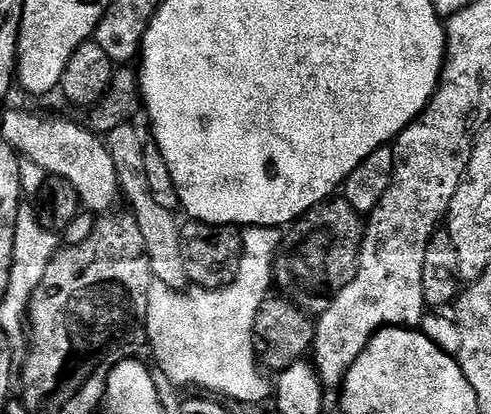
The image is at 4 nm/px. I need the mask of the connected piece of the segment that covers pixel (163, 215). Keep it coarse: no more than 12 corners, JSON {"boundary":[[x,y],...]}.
{"boundary":[[133,123],[107,132],[128,210],[153,278],[190,286],[182,224],[151,193]]}

